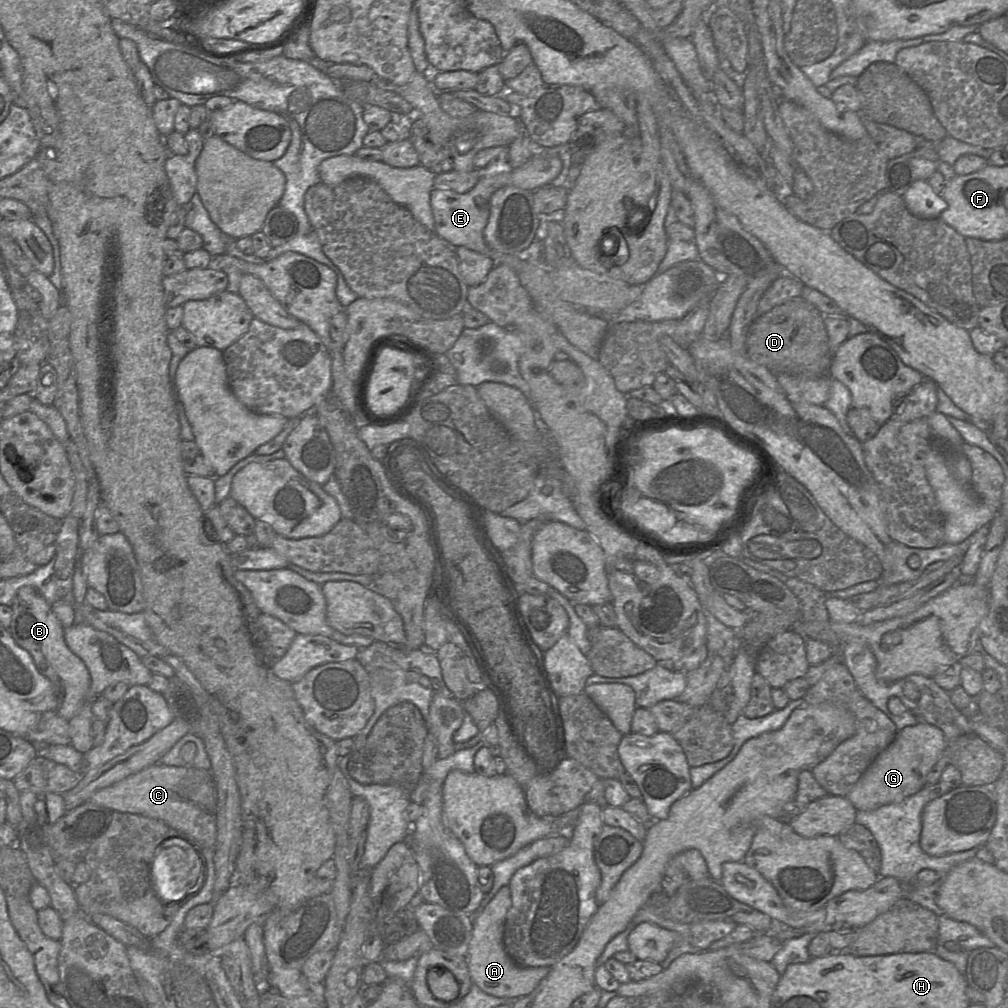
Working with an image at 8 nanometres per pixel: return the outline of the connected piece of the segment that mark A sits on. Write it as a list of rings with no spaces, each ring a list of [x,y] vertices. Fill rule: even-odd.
[[[503,886],[474,919],[468,945],[467,965],[472,981],[487,994],[496,997],[519,998],[532,992],[548,974],[550,967],[521,966],[507,953],[504,945],[504,927],[511,904],[510,888]]]

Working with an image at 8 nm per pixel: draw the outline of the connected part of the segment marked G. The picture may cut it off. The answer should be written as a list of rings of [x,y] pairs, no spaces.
[[[919,722],[903,728],[865,770],[846,798],[856,810],[872,810],[903,800],[926,784],[927,774],[946,749],[946,745],[947,739],[943,731],[932,724]]]

